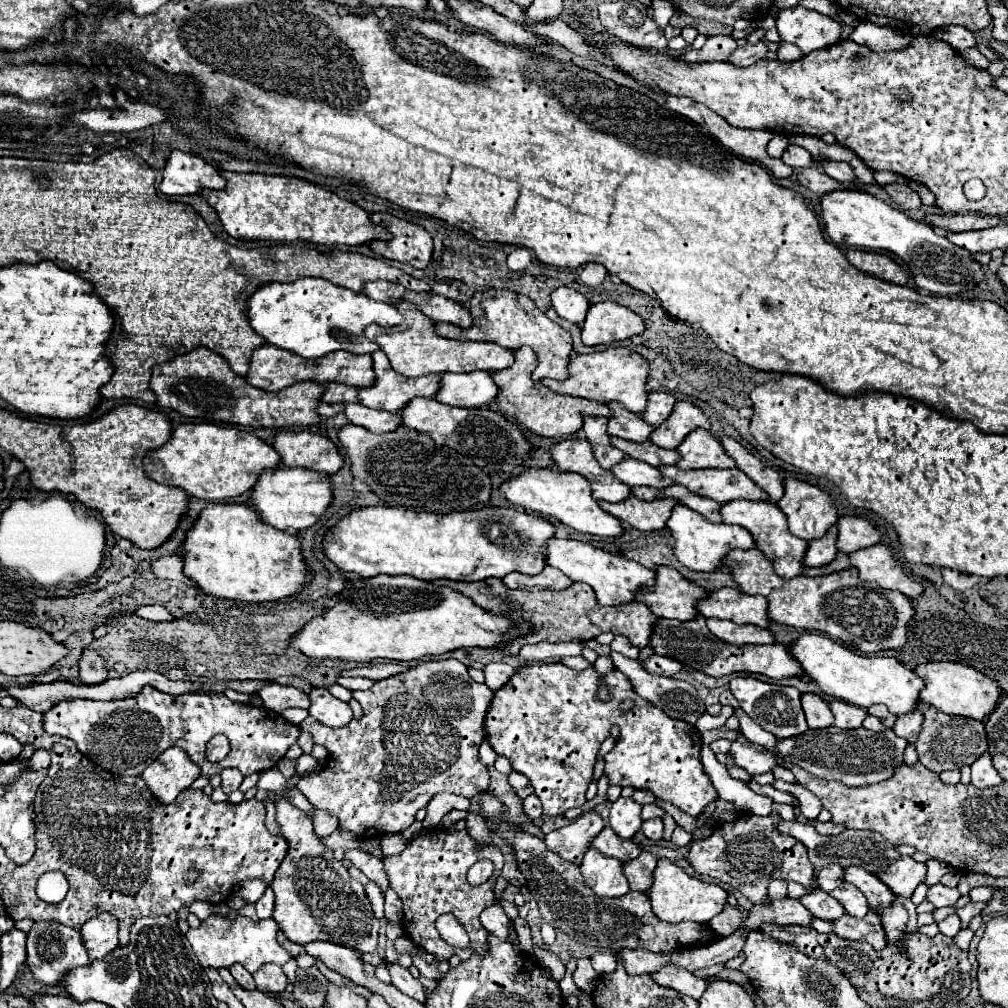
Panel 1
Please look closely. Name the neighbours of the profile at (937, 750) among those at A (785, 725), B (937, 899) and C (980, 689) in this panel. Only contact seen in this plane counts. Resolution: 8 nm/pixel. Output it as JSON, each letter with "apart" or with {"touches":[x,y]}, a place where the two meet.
{"A":"apart","B":"apart","C":{"touches":[952,714]}}

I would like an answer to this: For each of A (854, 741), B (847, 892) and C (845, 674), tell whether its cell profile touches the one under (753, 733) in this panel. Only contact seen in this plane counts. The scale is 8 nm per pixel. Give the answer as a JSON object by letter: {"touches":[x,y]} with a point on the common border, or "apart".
{"A":{"touches":[757,743]},"B":"apart","C":"apart"}

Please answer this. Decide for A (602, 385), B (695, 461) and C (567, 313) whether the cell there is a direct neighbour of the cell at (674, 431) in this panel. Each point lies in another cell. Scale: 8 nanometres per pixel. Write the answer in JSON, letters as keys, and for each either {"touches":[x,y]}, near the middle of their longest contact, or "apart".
{"A":"apart","B":{"touches":[690,432]},"C":"apart"}

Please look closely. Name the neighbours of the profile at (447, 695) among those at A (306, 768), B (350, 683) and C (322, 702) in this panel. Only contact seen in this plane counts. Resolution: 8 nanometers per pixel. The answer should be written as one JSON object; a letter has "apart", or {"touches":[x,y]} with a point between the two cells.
{"A":{"touches":[311,774]},"B":{"touches":[363,689]},"C":{"touches":[327,725]}}

